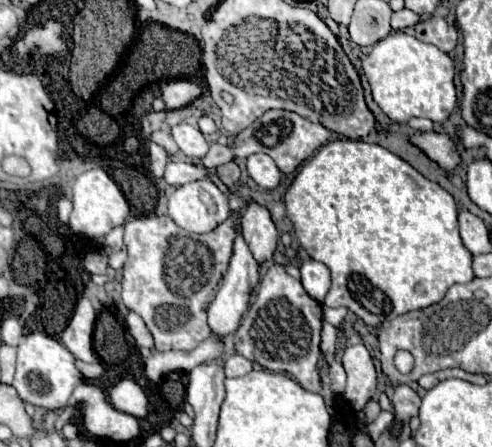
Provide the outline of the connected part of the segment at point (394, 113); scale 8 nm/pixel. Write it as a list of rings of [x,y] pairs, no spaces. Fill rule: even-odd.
[[[402,31],[390,33],[372,47],[362,69],[372,87],[374,101],[396,123],[406,123],[410,117],[426,117],[434,123],[444,123],[456,109],[454,61],[438,47],[418,41],[414,35]]]

